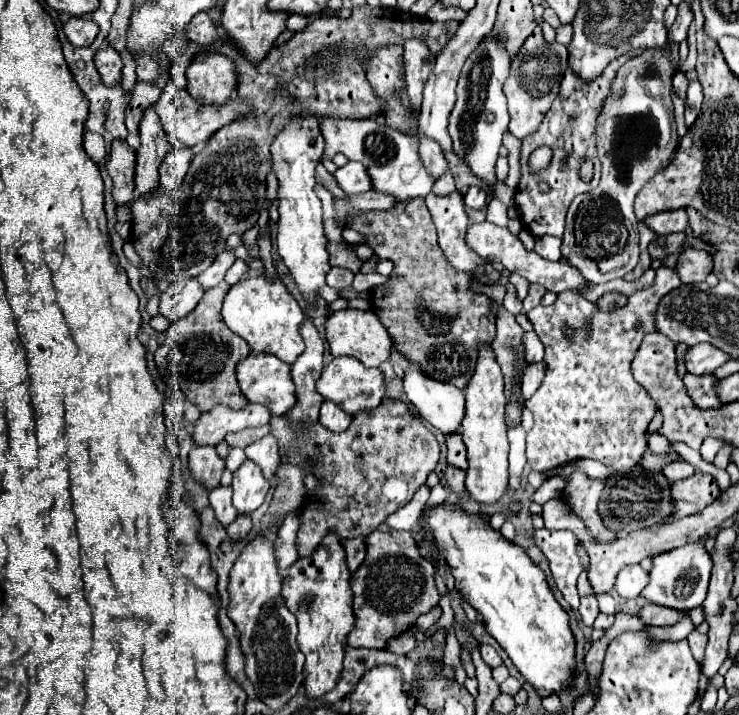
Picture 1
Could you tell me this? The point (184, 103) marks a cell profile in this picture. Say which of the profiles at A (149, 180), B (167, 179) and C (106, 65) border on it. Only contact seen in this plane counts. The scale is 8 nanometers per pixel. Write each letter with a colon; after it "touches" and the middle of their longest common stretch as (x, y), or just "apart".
A: touches (162, 127)
B: touches (182, 148)
C: apart

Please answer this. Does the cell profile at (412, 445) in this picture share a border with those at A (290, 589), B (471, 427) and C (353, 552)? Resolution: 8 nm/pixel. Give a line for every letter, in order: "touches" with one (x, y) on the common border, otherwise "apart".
A: touches (321, 544)
B: apart
C: touches (352, 537)

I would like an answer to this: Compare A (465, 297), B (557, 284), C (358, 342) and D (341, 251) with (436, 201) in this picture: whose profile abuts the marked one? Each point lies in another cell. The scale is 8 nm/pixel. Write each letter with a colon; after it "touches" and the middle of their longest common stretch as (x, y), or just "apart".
A: touches (439, 243)
B: touches (472, 248)
C: apart
D: apart

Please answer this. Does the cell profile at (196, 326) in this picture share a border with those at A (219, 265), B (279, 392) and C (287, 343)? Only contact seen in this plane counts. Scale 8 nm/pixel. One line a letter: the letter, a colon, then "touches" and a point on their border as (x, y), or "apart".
A: touches (215, 285)
B: touches (237, 379)
C: touches (229, 326)

